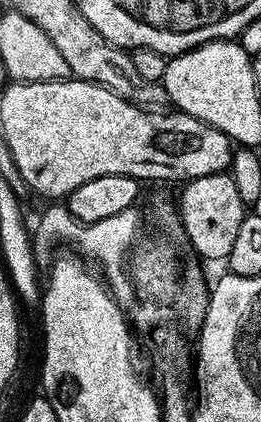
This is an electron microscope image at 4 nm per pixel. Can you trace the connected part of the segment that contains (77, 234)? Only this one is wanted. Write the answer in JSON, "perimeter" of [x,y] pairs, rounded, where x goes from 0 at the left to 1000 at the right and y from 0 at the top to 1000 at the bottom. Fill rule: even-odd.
{"perimeter":[[[195,481],[184,486],[195,488],[153,509],[134,543],[126,533],[126,583],[138,621],[165,623],[180,616],[192,621],[215,607],[218,592],[211,588],[222,581],[291,581],[307,590],[291,592],[322,611],[345,614],[352,621],[379,618],[383,633],[375,630],[375,635],[402,649],[421,682],[452,690],[471,675],[471,656],[479,666],[479,611],[506,597],[525,571],[517,559],[533,552],[529,493],[506,491],[448,509],[418,509],[418,519],[387,519],[372,528],[322,533],[318,526],[287,521],[253,483]]]}

